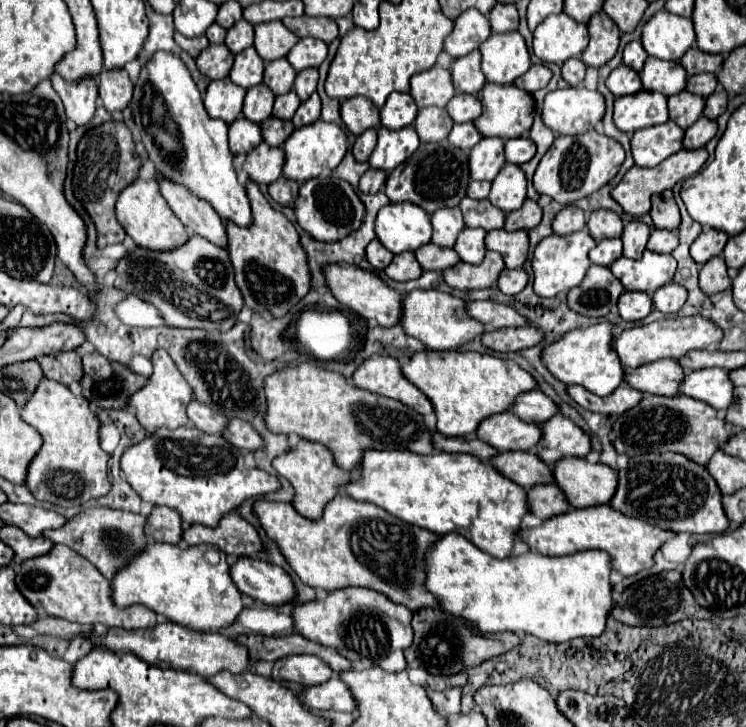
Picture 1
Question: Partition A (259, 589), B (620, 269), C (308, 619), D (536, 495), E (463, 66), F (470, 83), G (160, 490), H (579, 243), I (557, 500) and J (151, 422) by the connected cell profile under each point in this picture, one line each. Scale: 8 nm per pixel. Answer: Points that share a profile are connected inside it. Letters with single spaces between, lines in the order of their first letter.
A
B
C
D I
E F
G
H
J

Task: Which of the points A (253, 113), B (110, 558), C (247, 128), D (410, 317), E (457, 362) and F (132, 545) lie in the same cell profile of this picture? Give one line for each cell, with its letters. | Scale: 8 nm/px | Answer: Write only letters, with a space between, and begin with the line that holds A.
A
B F
C
D
E

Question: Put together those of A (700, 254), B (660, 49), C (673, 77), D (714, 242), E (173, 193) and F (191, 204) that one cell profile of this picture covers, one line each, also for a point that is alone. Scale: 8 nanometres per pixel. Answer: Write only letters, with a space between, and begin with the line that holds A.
A D
B
C
E F

